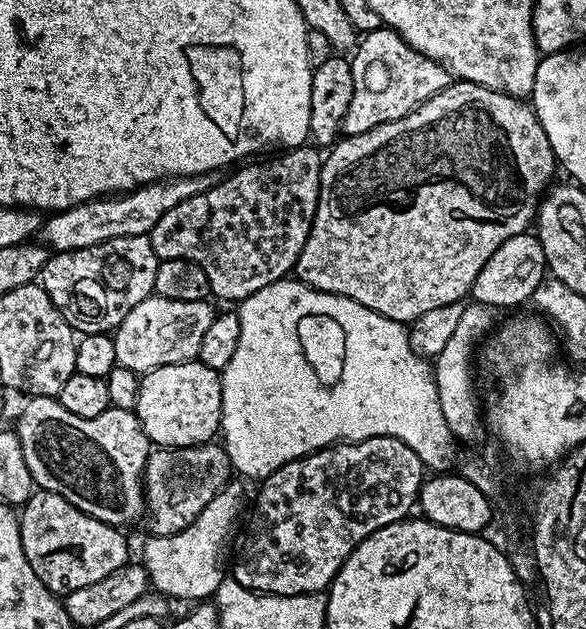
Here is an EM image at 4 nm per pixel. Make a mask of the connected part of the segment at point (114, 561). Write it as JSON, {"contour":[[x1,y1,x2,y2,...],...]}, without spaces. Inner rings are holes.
{"contour":[[35,490,27,503,21,504,18,528,32,573,44,581,49,591,62,597,70,591,84,589,84,585,104,581,104,577,125,567,131,558,130,547,119,528,76,509,76,505,51,491]]}

